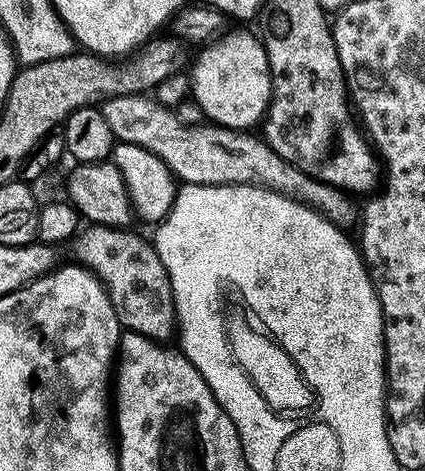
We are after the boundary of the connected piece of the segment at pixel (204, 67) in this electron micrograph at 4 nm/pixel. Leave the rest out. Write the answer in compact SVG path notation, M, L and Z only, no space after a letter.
M237 27L234 33L223 32L220 37L209 41L198 57L196 54L191 65L191 97L212 124L249 131L264 122L273 84L262 38L241 29L244 28Z

